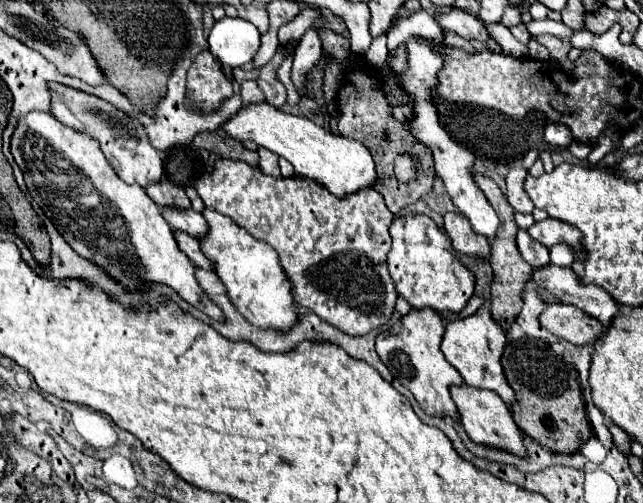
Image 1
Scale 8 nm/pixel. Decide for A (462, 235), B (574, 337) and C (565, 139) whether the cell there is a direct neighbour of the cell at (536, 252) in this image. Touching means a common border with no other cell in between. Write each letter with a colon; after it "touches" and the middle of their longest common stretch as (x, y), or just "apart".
A: apart
B: apart
C: apart

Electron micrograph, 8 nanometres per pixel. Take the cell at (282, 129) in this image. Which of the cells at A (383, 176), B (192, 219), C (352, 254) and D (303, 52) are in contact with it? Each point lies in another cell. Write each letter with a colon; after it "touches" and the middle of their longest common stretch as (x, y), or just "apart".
A: touches (369, 154)
B: apart
C: touches (330, 191)
D: apart

